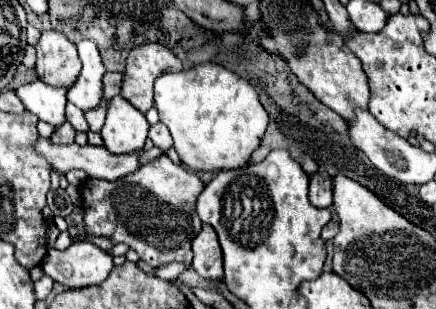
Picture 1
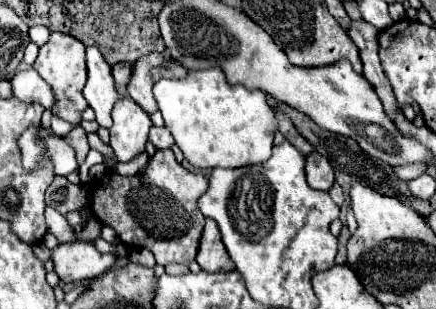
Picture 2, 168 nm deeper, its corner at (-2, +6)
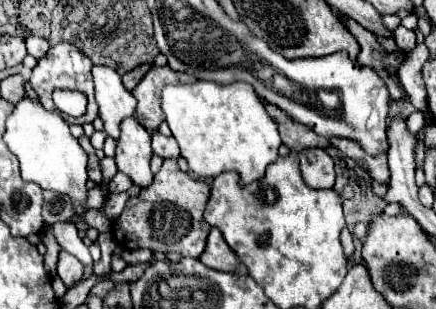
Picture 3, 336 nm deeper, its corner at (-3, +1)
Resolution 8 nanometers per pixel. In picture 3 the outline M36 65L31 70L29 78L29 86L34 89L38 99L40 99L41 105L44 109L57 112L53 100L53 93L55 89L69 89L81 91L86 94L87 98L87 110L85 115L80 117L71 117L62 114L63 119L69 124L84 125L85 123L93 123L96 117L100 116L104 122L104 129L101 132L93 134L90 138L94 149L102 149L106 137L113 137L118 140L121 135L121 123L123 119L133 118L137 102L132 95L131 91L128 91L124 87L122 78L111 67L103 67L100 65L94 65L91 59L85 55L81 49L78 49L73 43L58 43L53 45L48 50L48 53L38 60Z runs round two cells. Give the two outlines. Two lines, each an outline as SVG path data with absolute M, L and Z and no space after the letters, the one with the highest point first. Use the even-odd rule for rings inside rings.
M58 43L53 45L48 50L48 53L38 60L38 65L36 65L31 70L31 75L29 78L29 86L34 89L38 99L40 99L41 105L44 109L49 111L57 112L53 100L53 93L55 89L69 89L81 91L86 94L87 98L87 110L85 115L80 117L71 117L62 114L63 119L69 124L79 124L84 125L85 123L93 123L94 119L99 116L99 105L95 101L95 87L93 85L92 69L95 66L87 55L85 55L81 49L78 49L73 43Z
M96 65L92 69L95 101L99 105L99 116L104 122L104 129L90 138L94 149L102 149L106 137L118 140L121 135L123 119L133 118L137 102L124 87L122 78L111 67Z

